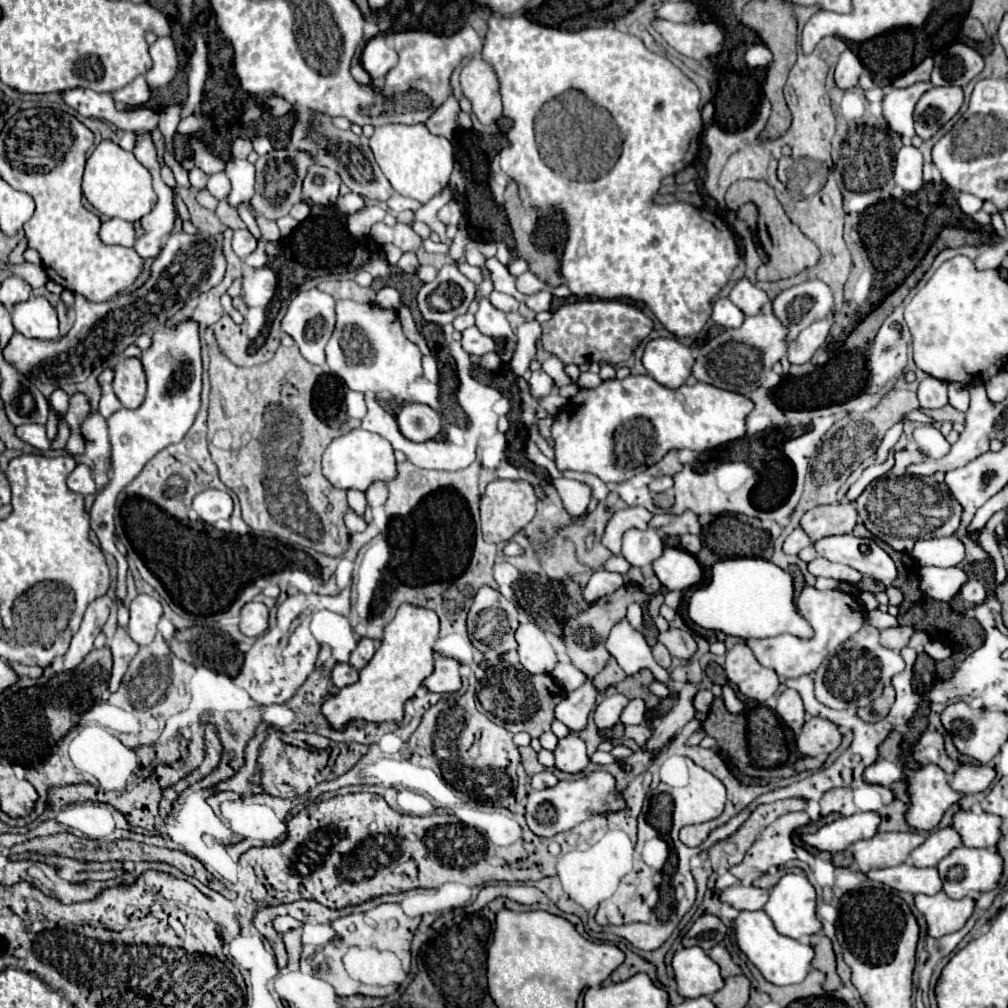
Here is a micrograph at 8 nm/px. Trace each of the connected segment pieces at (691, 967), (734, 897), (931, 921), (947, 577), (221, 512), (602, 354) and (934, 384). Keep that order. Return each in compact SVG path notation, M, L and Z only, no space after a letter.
M700 946L678 950L672 958L672 968L682 998L712 996L724 986L720 968Z
M730 886L720 894L720 900L736 910L762 910L770 898L770 892L756 886Z
M938 892L934 896L916 894L916 908L926 916L928 934L932 938L940 938L960 930L966 924L974 912L974 900L952 900L946 892Z
M922 568L920 570L920 590L942 602L950 602L958 590L966 584L968 576L962 568Z
M204 490L194 496L192 508L196 514L208 522L216 524L218 520L228 520L232 514L232 498L220 490Z
M580 300L560 306L548 322L542 324L544 348L558 356L564 364L606 362L612 366L624 364L640 342L652 332L654 322L636 306L618 300Z
M926 376L918 386L920 406L924 410L938 410L938 408L946 406L948 404L946 388L948 388L946 382L942 382L938 378L932 378L932 376Z

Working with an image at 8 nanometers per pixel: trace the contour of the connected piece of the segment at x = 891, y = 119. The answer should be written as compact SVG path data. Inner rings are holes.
M918 82L914 86L908 88L892 88L892 92L888 92L884 96L882 102L882 112L884 118L888 122L888 126L898 132L904 138L912 138L914 136L914 120L912 120L912 110L916 106L916 102L920 100L920 96L932 88L932 82Z

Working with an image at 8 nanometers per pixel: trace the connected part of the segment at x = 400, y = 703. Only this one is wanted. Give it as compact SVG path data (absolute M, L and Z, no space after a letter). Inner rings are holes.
M410 604L400 606L394 620L384 628L384 638L374 658L360 670L360 680L342 688L322 704L322 714L332 730L342 732L352 720L366 720L374 724L402 722L404 702L414 696L424 678L434 670L434 642L438 638L438 616L432 610Z

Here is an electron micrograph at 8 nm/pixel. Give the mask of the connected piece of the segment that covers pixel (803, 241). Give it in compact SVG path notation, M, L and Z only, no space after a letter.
M736 182L728 188L726 192L726 204L732 210L732 202L754 202L758 206L758 230L768 232L768 242L766 242L766 252L768 252L768 262L758 268L758 280L778 280L778 278L790 278L802 272L804 268L812 268L820 260L820 250L818 246L800 234L800 228L786 216L782 210L774 190L766 182Z

